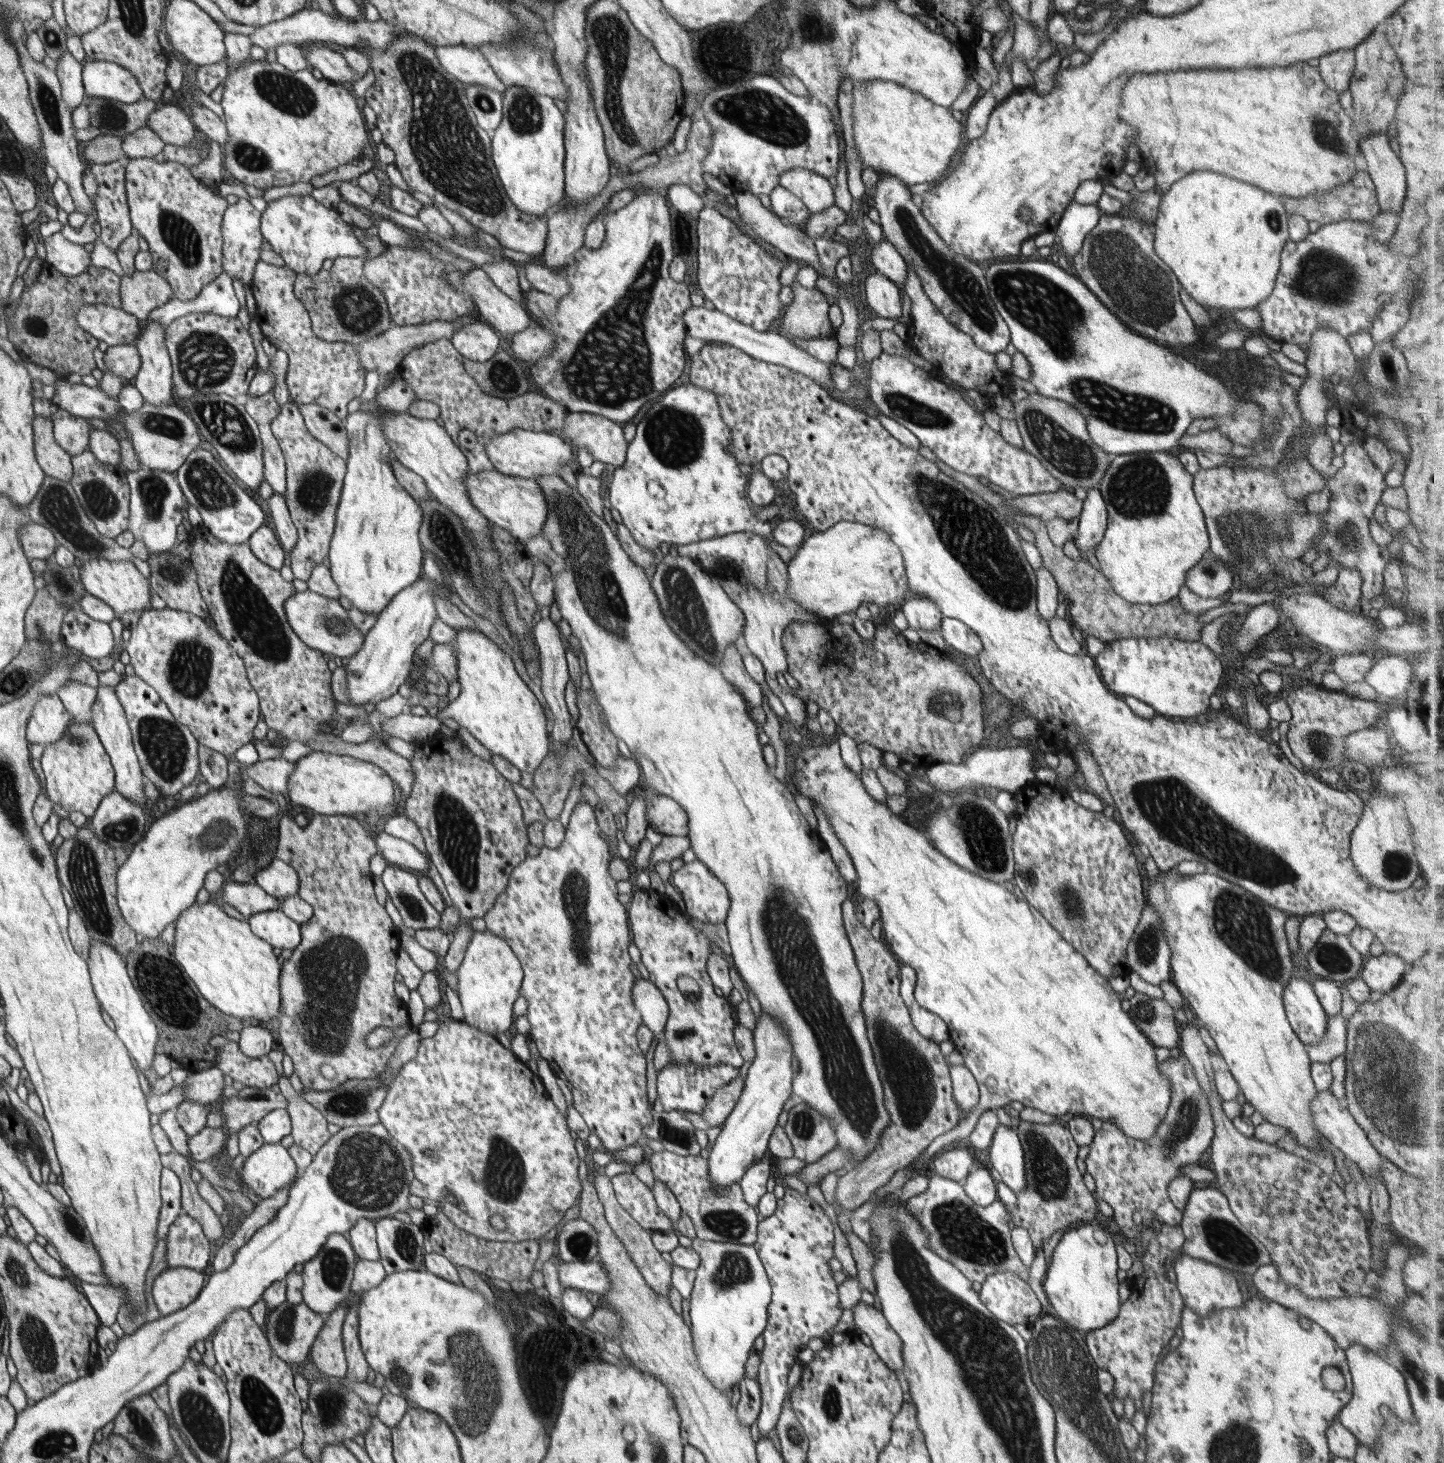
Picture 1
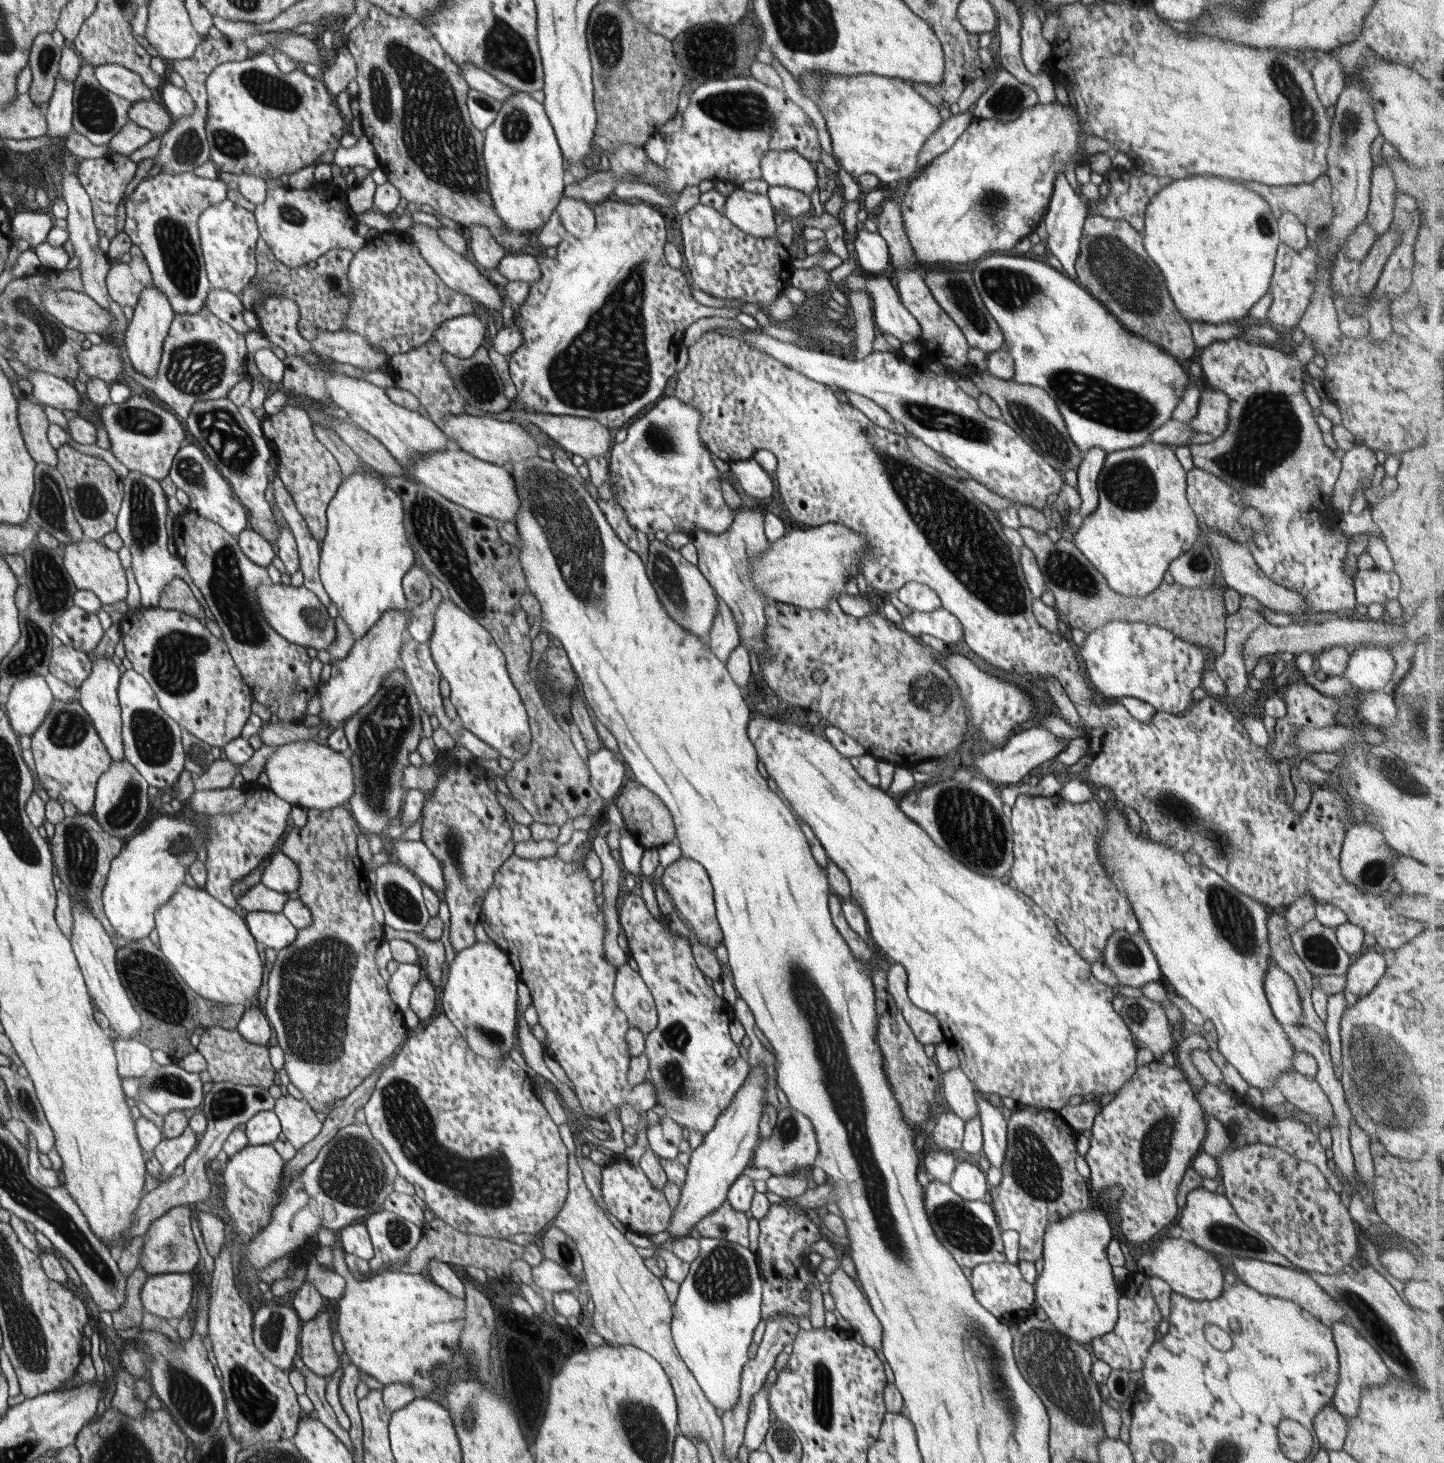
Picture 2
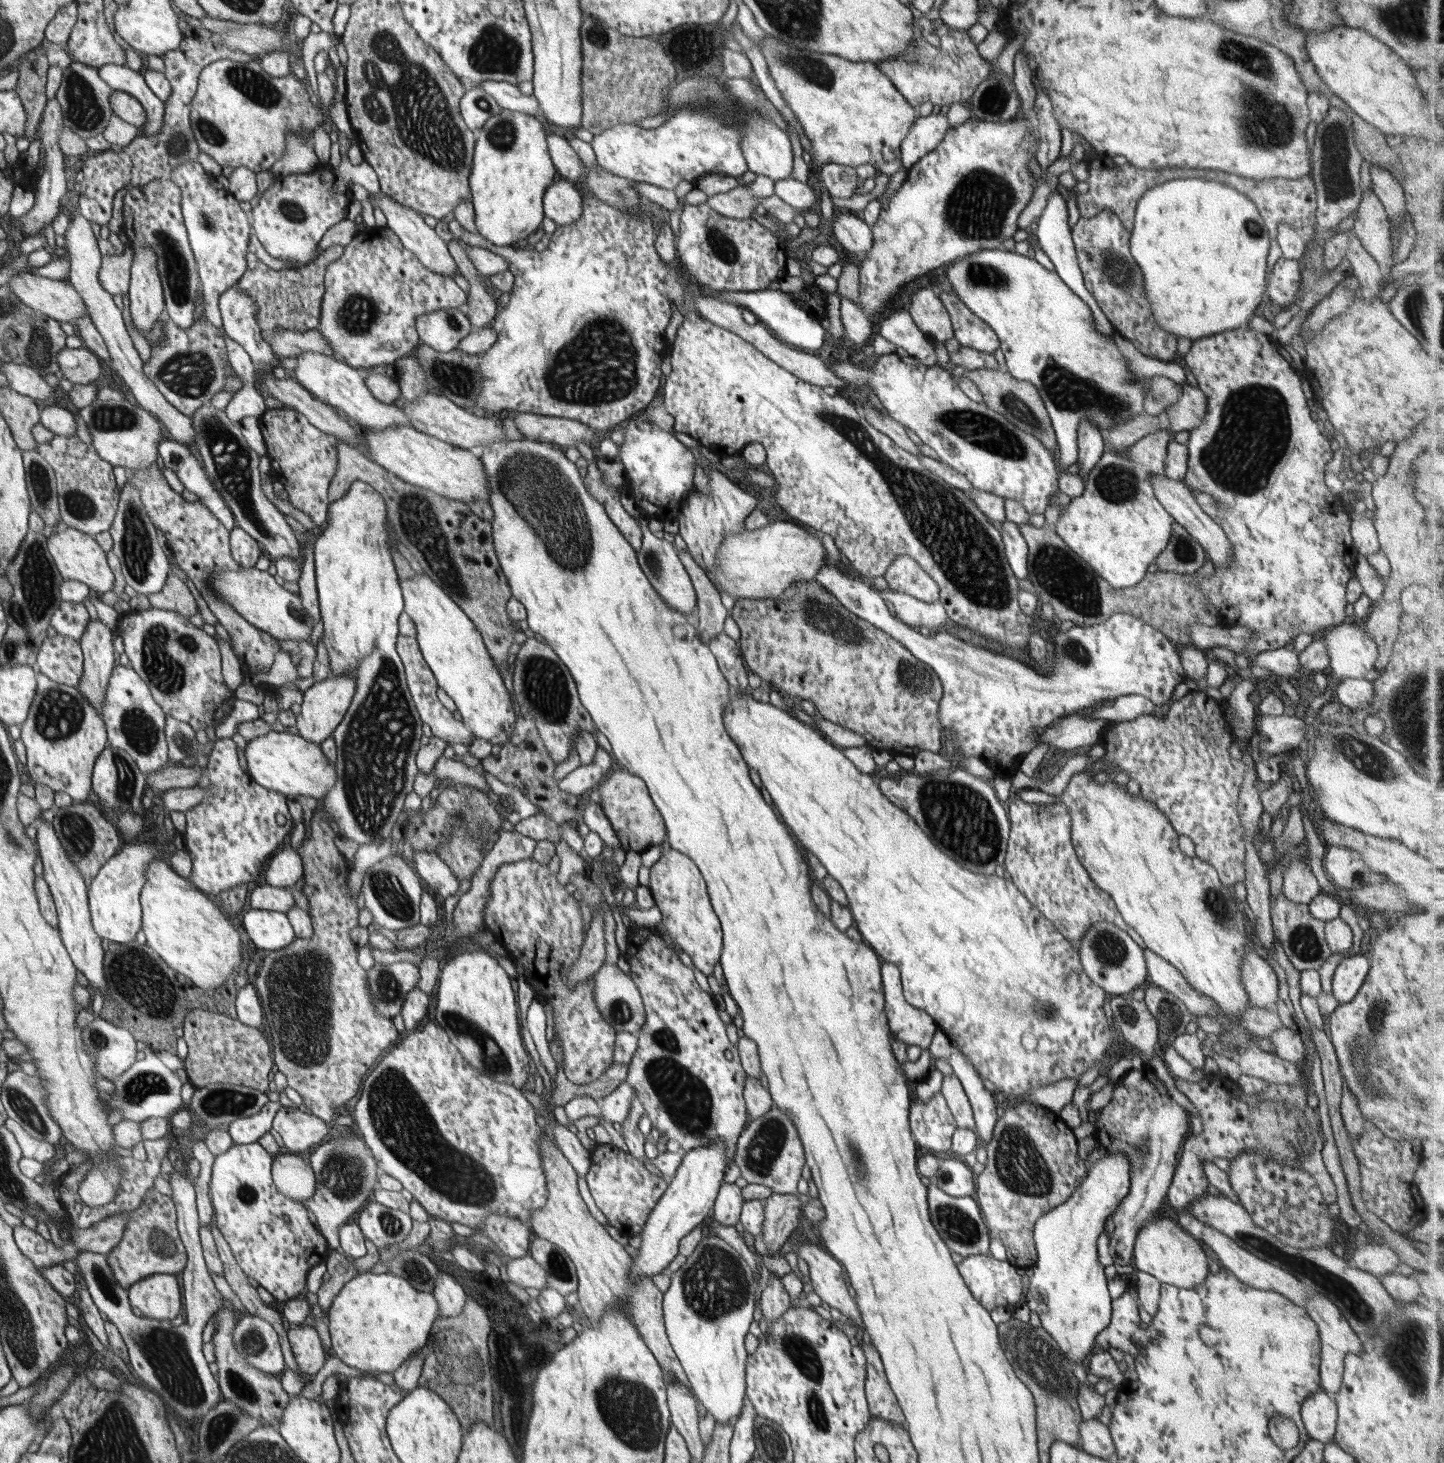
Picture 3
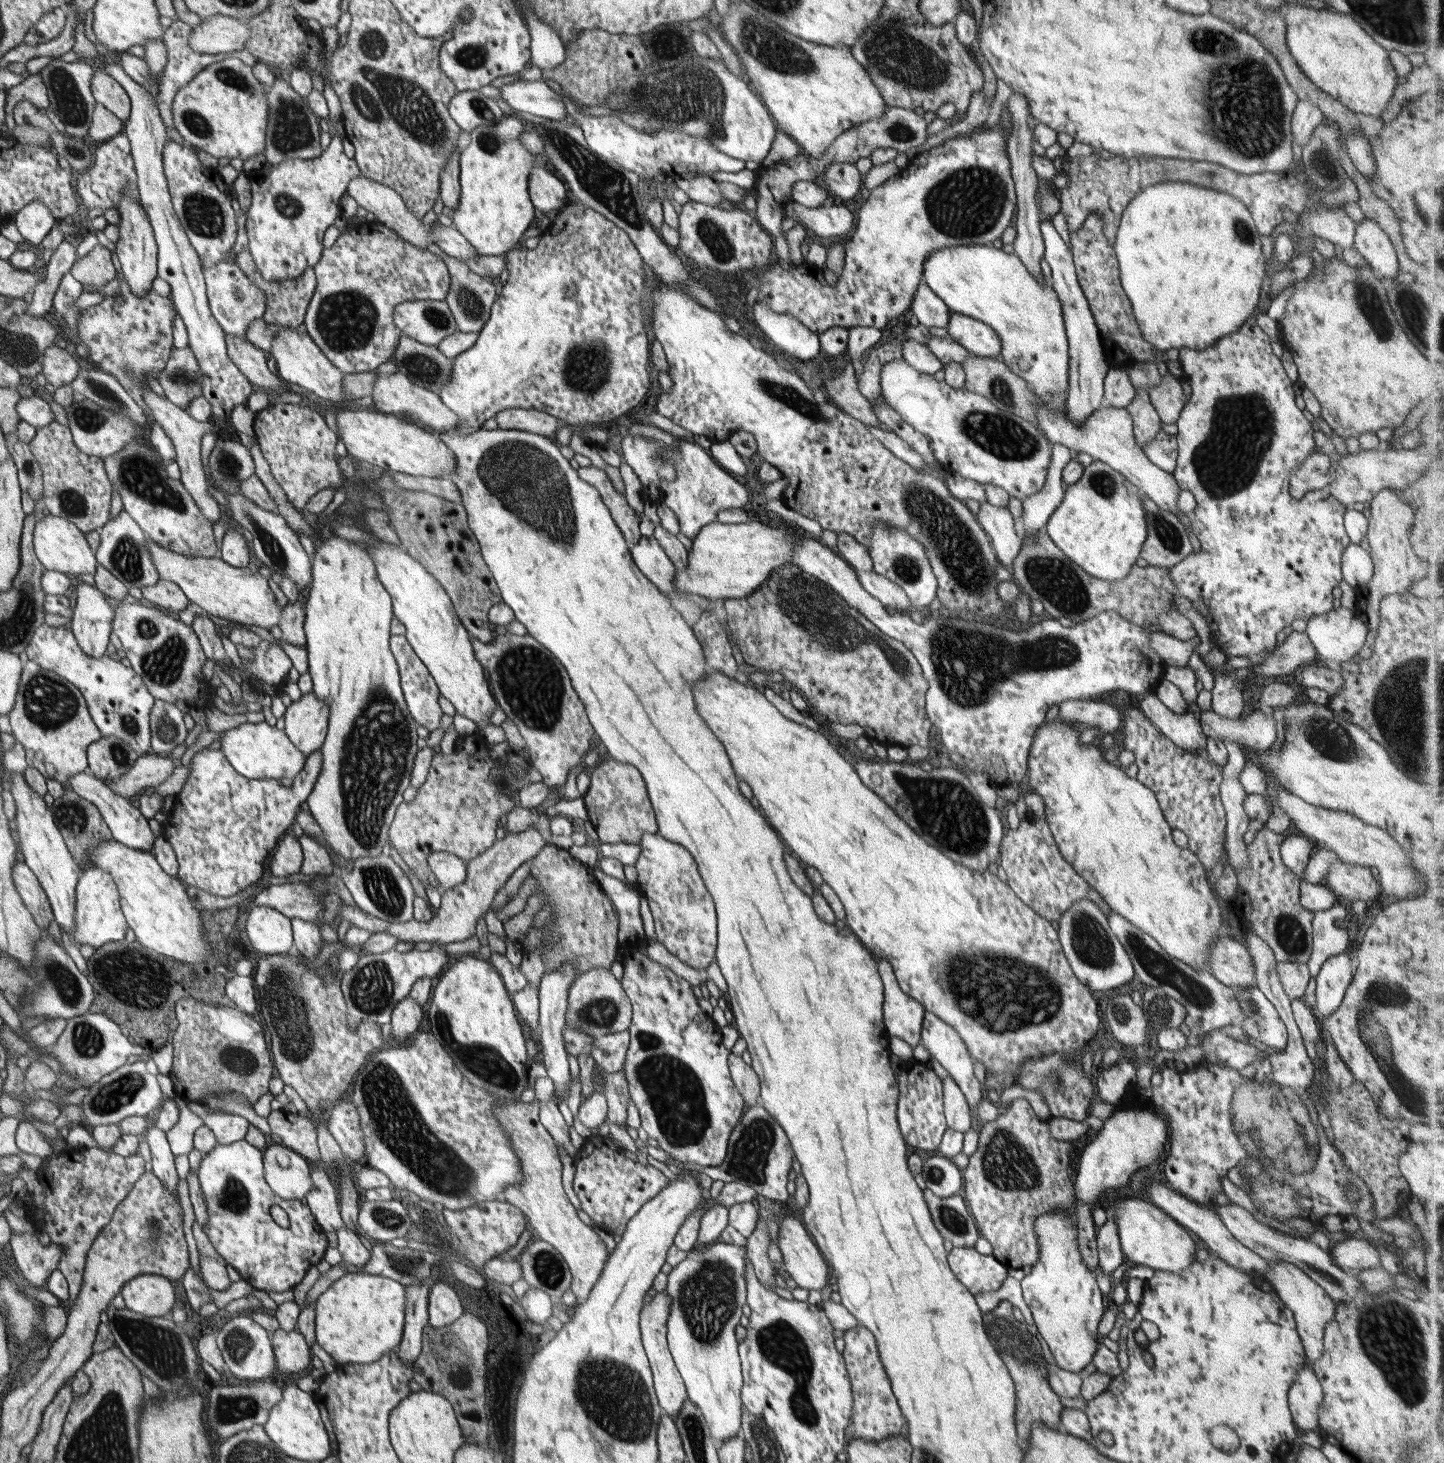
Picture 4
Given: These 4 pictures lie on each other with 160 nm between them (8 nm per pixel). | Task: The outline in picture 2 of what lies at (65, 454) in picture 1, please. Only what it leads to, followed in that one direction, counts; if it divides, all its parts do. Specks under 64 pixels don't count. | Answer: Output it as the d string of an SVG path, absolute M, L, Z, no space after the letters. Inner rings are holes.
M24 396L19 406L19 425L25 434L26 446L36 462L56 467L59 464L57 449L49 441L51 425L46 418L43 406L32 398Z

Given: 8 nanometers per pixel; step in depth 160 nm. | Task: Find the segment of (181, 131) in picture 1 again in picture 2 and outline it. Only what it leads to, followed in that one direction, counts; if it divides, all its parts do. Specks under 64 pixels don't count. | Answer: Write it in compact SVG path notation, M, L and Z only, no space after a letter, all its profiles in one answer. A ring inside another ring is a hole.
M159 99L139 100L132 102L132 104L133 107L129 110L129 120L138 126L147 128L158 135L169 132L173 126L173 115L169 113L169 110Z

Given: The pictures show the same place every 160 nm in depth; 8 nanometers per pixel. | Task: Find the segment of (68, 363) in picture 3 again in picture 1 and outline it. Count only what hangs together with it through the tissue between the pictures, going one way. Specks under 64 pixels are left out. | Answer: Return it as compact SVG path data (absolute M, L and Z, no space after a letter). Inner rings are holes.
M134 344L109 346L104 353L104 362L107 365L106 371L108 372L130 380L135 378L137 372L141 369L142 359Z

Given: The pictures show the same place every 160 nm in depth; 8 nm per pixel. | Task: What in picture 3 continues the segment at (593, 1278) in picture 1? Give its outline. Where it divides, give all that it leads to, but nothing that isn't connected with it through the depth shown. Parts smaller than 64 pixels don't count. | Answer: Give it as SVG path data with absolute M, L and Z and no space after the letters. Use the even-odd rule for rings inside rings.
M530 1255L520 1259L506 1259L500 1262L501 1267L506 1266L508 1280L525 1290L546 1289L548 1285L548 1274L545 1268Z

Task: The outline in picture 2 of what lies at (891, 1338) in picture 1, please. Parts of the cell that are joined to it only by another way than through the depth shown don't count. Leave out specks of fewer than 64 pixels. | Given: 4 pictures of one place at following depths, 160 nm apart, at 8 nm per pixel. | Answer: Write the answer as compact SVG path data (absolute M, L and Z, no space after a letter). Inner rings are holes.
M842 1267L826 1278L829 1282L829 1292L833 1296L836 1310L850 1322L855 1333L862 1336L864 1345L875 1350L882 1349L882 1323L874 1314L870 1301L856 1286L856 1282Z

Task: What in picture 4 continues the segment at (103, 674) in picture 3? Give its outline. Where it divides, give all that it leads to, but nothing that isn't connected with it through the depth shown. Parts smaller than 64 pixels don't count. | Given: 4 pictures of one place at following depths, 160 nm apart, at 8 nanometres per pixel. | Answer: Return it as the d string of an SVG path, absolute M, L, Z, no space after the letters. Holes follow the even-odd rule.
M80 583L74 589L76 605L68 626L76 635L77 642L92 658L104 656L110 640L110 622L115 610L110 608L105 594L88 583Z

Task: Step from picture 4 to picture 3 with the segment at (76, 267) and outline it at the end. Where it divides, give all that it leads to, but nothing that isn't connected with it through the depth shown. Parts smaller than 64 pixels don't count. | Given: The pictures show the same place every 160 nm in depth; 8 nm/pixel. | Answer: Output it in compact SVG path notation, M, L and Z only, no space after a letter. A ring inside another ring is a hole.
M125 246L122 255L102 256L102 265L98 273L100 286L109 294L121 296L128 295L130 285L130 265L132 265L132 246Z

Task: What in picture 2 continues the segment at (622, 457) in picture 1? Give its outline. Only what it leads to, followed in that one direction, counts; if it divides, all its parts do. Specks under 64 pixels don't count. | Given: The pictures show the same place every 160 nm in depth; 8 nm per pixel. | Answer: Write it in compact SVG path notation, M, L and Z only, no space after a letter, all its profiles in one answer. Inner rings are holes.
M528 412L526 421L538 426L550 436L551 443L568 454L579 454L585 459L610 457L614 431L593 418Z

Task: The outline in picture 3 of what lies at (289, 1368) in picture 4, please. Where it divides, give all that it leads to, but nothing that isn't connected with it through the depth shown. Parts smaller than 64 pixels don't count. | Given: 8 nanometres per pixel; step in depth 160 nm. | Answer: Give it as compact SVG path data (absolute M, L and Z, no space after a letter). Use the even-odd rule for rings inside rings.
M292 1325L287 1334L293 1356L302 1372L312 1375L320 1372L329 1356L322 1347L322 1340L316 1328L309 1325Z

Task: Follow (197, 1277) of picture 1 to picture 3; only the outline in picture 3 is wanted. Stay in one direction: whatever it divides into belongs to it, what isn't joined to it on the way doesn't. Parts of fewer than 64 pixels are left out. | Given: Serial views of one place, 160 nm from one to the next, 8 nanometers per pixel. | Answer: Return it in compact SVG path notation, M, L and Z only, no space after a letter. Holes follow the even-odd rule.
M154 1274L127 1289L130 1304L148 1318L171 1321L182 1310L182 1294L176 1275Z

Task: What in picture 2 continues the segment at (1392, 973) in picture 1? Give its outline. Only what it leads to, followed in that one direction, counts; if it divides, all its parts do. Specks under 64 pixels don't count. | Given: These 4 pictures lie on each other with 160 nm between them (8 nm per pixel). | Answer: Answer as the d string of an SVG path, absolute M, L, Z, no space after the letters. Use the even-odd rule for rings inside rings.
M1375 949L1354 957L1345 975L1345 989L1360 997L1370 994L1386 972L1387 962L1384 958L1385 955L1377 953Z

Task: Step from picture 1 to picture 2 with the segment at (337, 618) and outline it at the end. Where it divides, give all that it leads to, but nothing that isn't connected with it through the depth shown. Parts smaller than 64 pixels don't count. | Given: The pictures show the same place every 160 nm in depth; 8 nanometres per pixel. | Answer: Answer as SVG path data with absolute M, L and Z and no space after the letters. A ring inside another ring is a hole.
M283 583L274 586L261 584L257 588L257 601L270 626L290 642L306 648L315 648L317 651L329 648L334 642L336 627L334 619L326 611L327 601L319 599L314 591L308 590L304 585L294 587Z

